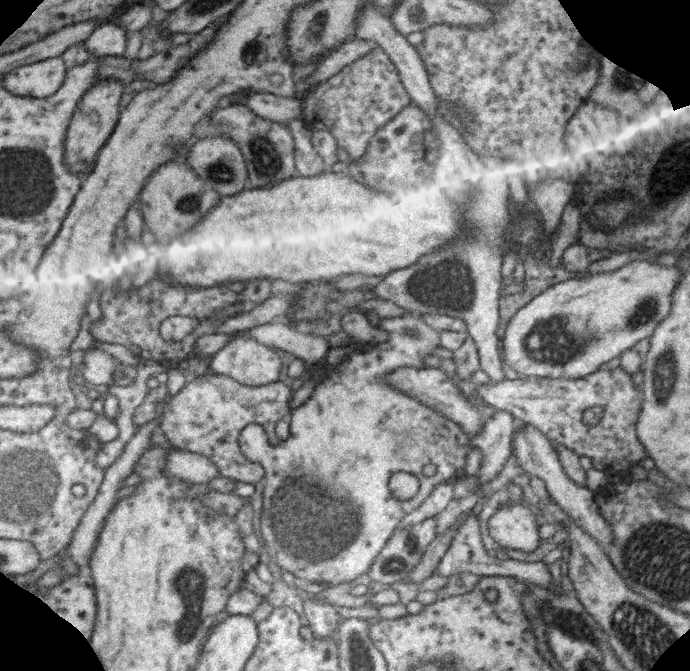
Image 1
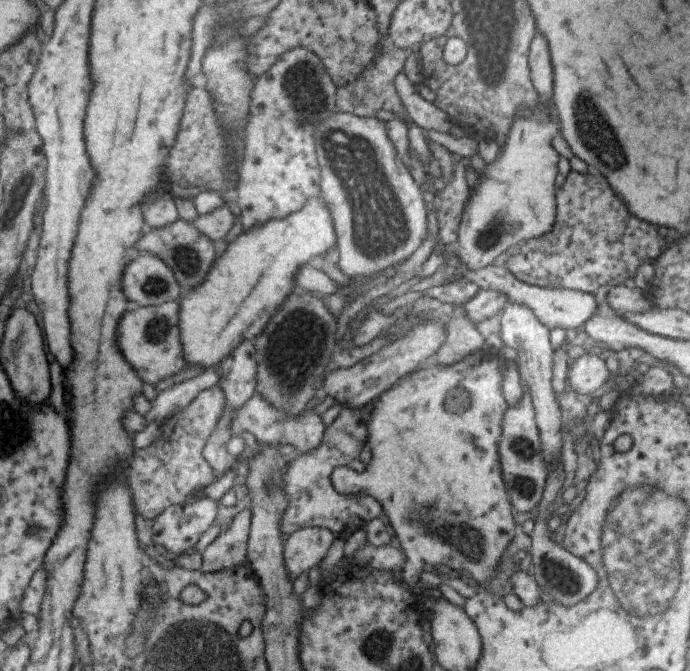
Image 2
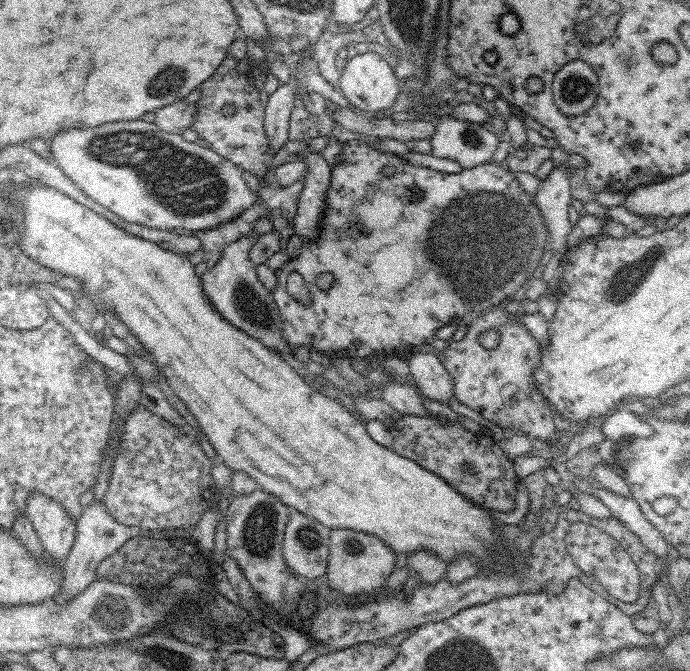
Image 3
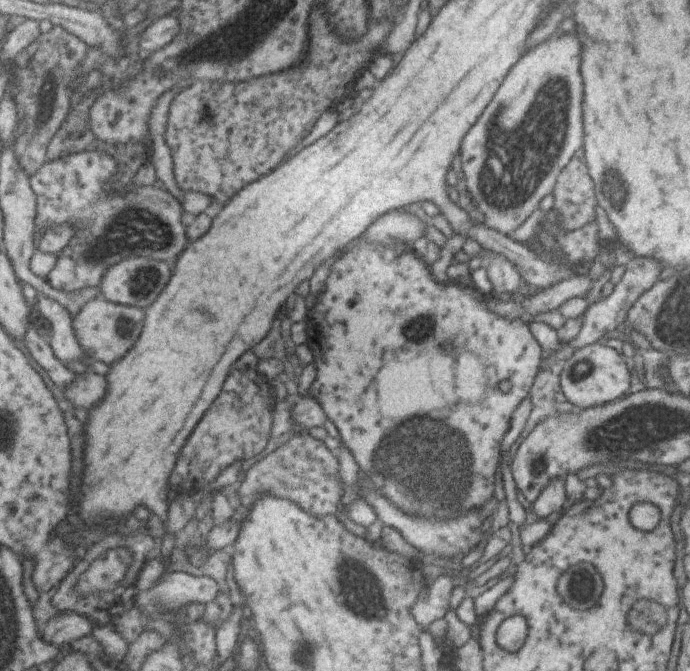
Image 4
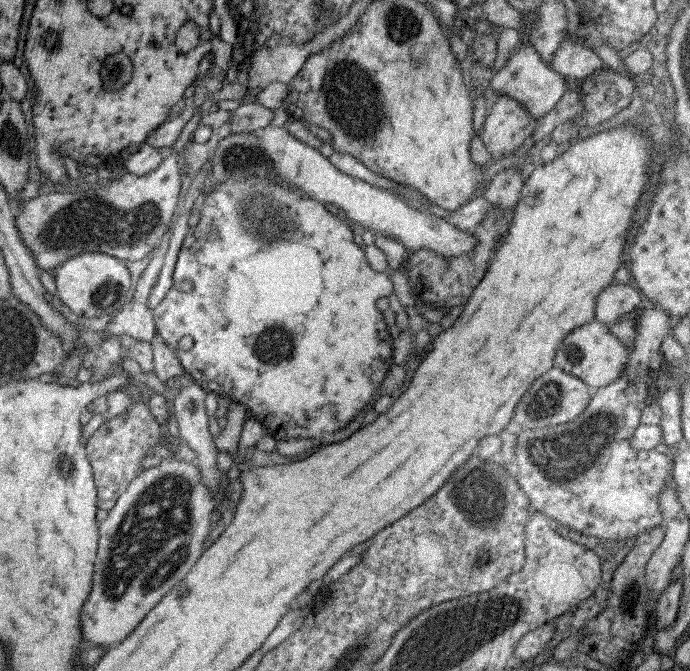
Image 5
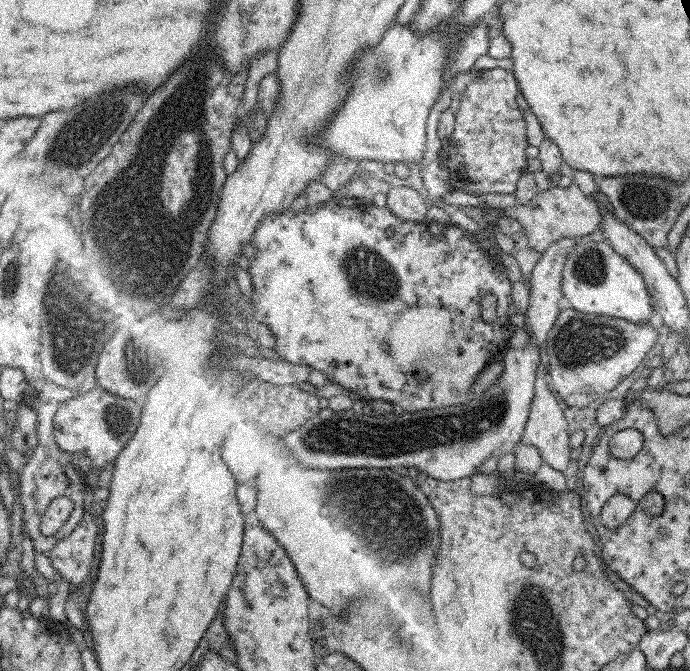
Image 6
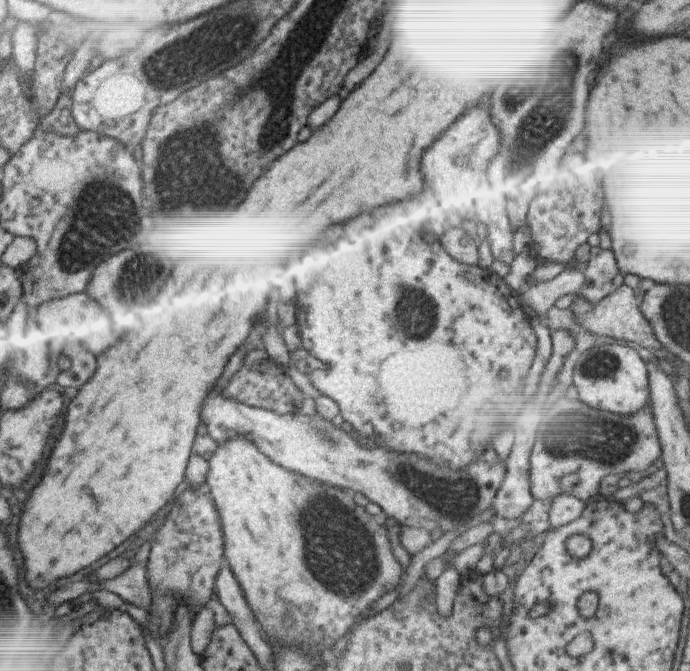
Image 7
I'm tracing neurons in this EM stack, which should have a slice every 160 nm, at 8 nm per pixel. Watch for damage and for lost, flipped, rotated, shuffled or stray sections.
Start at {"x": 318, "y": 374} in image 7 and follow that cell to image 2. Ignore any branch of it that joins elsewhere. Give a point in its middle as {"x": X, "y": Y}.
{"x": 434, "y": 466}

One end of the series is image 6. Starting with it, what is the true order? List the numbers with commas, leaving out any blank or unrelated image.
6, 7, 5, 4, 3, 1, 2

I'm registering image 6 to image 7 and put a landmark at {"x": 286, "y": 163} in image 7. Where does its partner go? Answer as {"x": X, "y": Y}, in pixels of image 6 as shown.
{"x": 228, "y": 183}

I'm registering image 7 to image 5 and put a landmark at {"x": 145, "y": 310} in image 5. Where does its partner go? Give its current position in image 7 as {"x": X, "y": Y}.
{"x": 553, "y": 352}

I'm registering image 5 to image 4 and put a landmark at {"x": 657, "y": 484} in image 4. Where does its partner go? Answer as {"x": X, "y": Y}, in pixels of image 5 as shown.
{"x": 38, "y": 176}

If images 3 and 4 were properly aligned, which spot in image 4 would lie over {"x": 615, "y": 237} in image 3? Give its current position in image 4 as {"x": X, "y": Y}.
{"x": 426, "y": 611}

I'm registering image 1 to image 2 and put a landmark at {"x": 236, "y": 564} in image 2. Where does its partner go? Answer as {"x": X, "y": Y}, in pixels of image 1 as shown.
{"x": 120, "y": 435}

